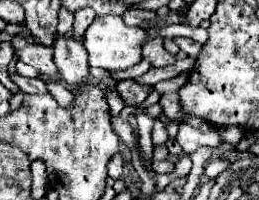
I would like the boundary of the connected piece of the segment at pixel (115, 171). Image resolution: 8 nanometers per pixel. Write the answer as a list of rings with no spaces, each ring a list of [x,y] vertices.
[[[118,153],[114,155],[108,163],[108,176],[113,180],[118,180],[123,173],[124,160]]]

